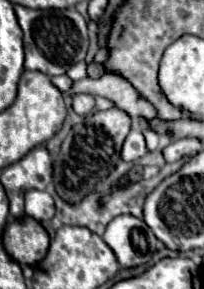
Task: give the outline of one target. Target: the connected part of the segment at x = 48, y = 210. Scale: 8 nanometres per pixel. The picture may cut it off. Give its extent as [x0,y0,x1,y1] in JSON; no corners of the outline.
[26,191,54,221]

